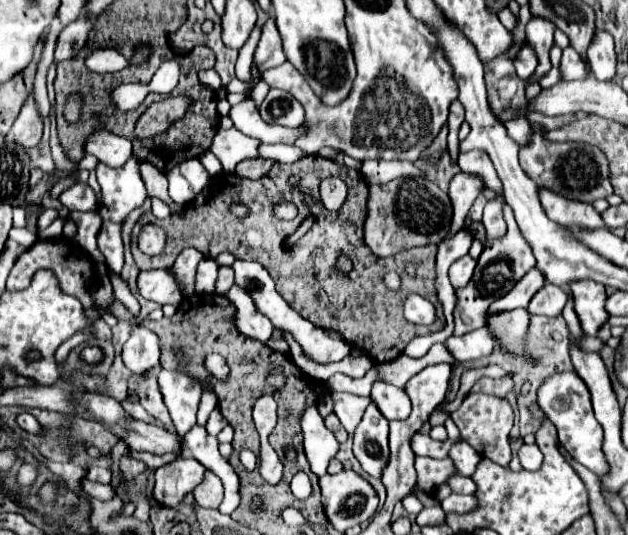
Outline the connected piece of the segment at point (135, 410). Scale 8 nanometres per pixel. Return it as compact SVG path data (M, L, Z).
M124 399L121 404L125 406L125 410L127 410L131 416L135 416L135 418L139 418L139 420L145 420L145 422L149 422L149 424L155 422L155 420L151 420L151 416L139 406L139 403L130 402L129 400Z

